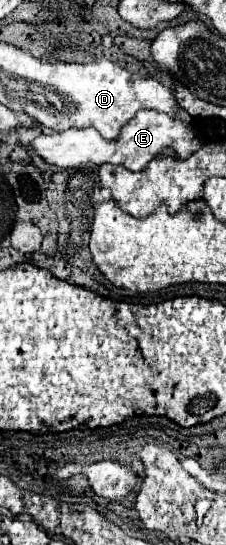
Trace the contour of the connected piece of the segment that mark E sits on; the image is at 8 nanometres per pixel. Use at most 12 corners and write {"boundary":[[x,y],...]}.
{"boundary":[[143,109],[117,141],[95,129],[39,135],[31,149],[63,169],[143,171],[165,147],[201,149],[193,117]]}

